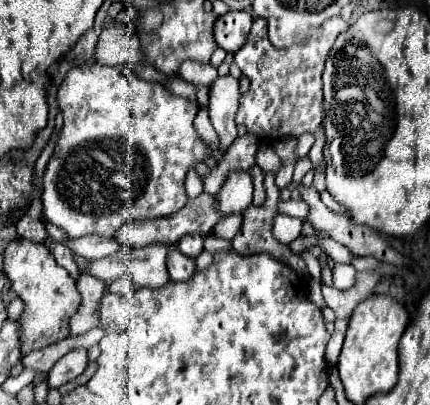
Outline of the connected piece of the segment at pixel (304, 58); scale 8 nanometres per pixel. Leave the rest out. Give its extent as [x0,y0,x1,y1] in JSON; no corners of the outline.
[234,17,348,139]

